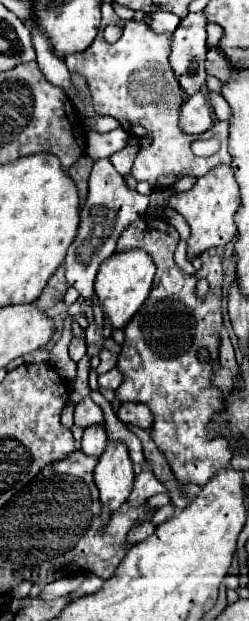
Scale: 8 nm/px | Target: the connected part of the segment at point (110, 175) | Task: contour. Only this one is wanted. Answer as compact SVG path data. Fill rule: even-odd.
M97 160L91 178L89 178L89 196L81 210L81 226L75 242L69 246L65 266L67 266L67 282L69 286L77 288L83 298L93 298L93 282L99 270L99 264L109 258L115 252L117 240L123 234L127 226L131 226L135 220L145 216L145 210L149 206L149 198L141 196L139 192L133 192L123 176L111 166L109 160Z

